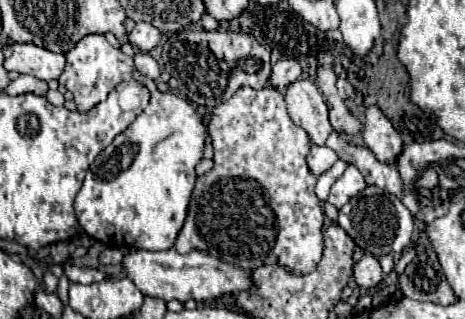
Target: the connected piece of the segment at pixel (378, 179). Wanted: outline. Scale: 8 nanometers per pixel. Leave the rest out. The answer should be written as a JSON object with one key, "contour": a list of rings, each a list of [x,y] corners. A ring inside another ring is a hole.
{"contour":[[[333,132],[327,139],[326,145],[335,150],[335,154],[345,160],[347,164],[353,164],[359,168],[367,184],[383,188],[383,192],[391,192],[393,196],[403,196],[403,180],[399,180],[399,172],[393,164],[379,162],[369,148],[353,146],[347,140],[343,140],[337,132]]]}

